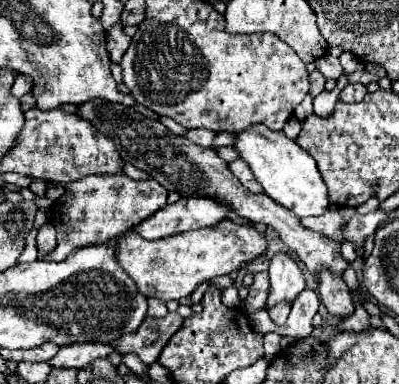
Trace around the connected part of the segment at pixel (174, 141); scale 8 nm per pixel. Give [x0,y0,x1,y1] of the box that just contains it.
[77,100,349,274]

